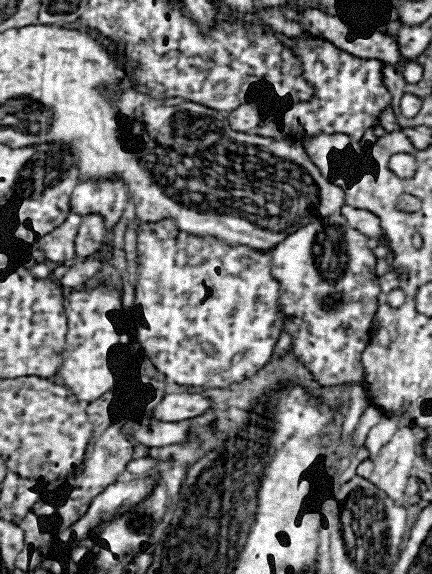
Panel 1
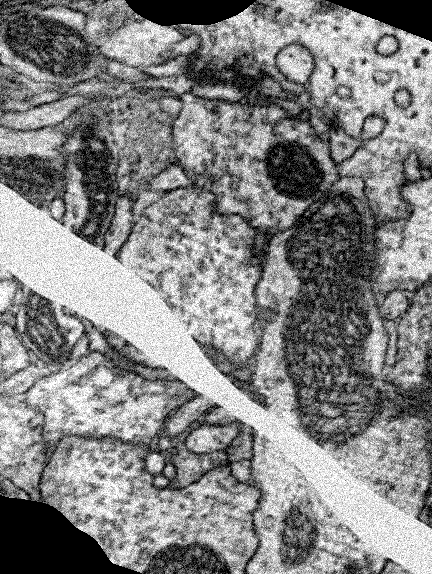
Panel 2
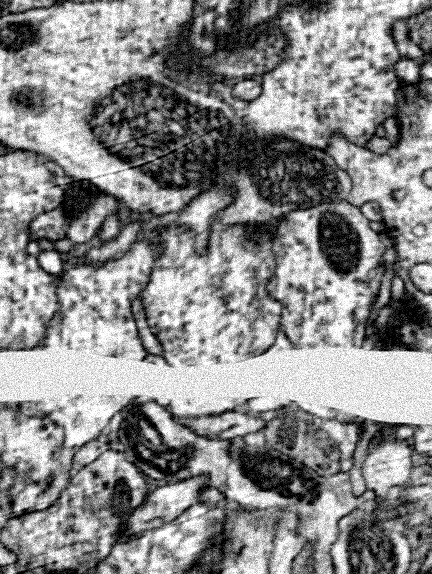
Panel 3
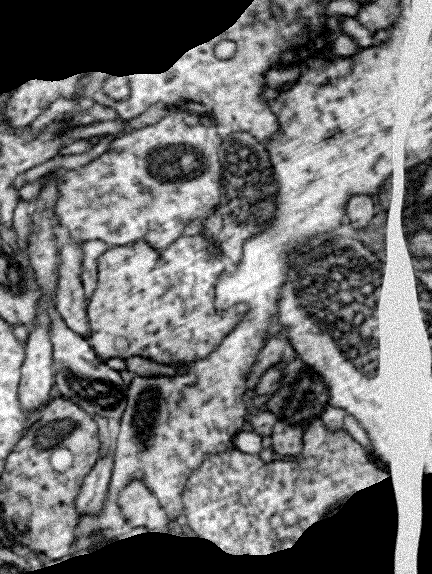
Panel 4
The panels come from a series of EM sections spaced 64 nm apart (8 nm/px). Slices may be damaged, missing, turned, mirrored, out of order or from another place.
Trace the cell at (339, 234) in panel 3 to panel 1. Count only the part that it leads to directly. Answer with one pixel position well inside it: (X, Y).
(329, 293)

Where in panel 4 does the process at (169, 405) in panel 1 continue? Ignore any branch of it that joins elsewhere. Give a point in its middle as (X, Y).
(70, 302)

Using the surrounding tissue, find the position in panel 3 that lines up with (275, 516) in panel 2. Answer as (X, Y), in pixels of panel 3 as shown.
(37, 129)

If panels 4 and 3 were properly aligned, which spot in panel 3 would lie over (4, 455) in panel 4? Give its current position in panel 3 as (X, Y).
(113, 559)

